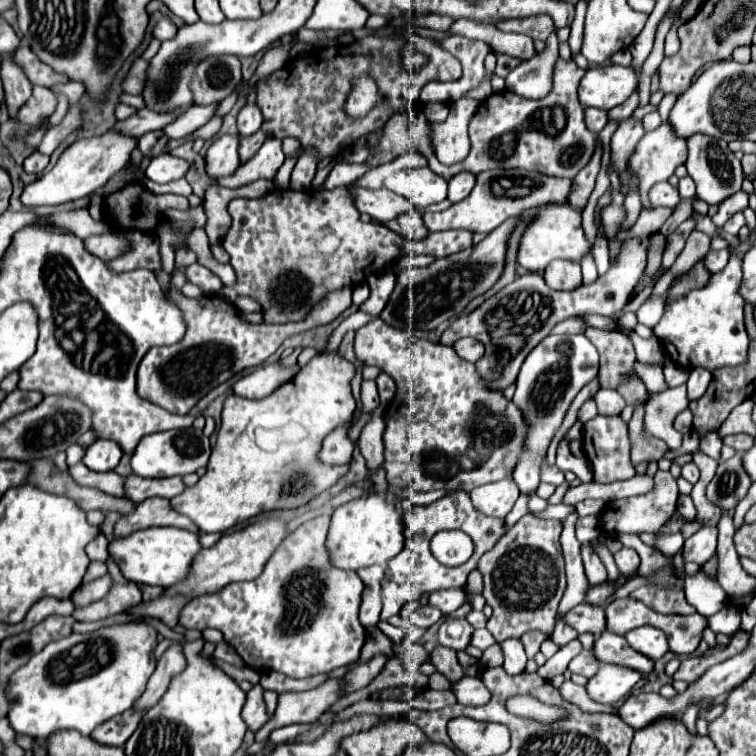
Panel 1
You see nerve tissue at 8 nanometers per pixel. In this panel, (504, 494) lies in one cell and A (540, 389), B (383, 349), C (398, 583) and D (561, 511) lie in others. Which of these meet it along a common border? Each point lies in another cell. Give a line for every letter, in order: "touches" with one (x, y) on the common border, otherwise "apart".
A: touches (516, 484)
B: touches (490, 482)
C: touches (481, 512)
D: apart

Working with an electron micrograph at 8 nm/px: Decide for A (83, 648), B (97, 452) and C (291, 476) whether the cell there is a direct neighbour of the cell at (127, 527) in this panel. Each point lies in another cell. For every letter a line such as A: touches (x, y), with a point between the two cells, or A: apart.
A: apart
B: apart
C: touches (183, 514)

